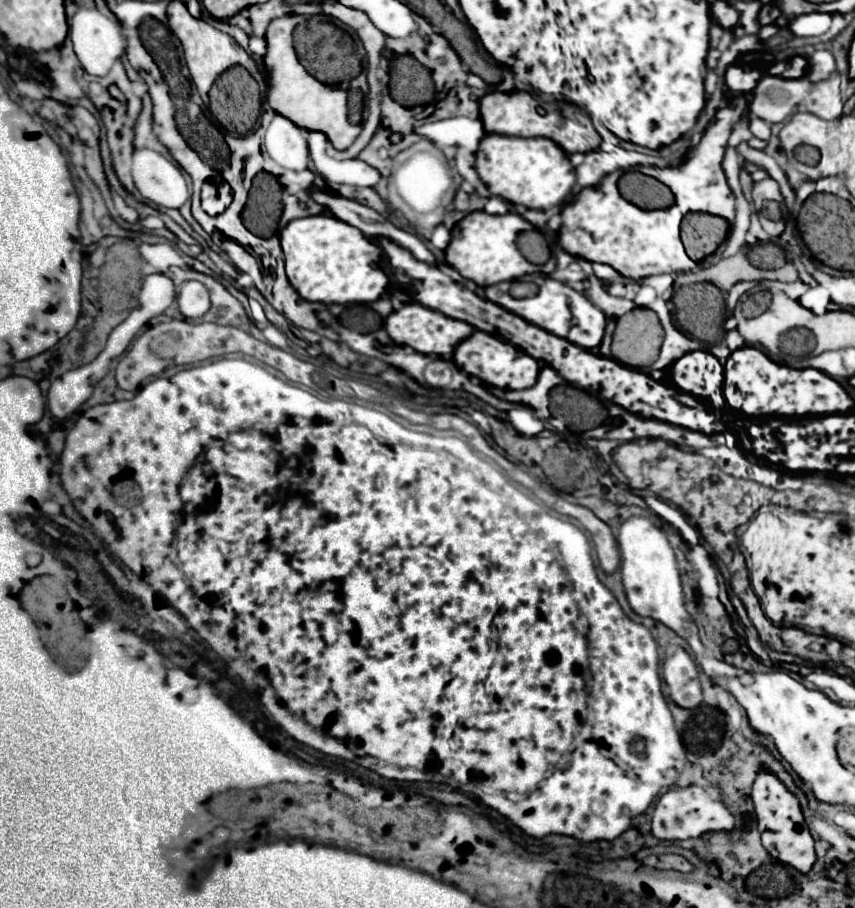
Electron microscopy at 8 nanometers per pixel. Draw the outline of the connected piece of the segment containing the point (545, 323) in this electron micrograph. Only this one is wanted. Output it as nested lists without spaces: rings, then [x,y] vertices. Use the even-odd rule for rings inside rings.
[[[533,273],[533,275],[529,275],[529,279],[539,287],[539,293],[535,297],[515,299],[509,295],[509,283],[499,283],[499,285],[491,285],[491,301],[495,305],[523,317],[525,321],[531,321],[533,325],[539,325],[541,329],[547,329],[549,333],[555,333],[557,337],[563,337],[583,349],[595,349],[601,343],[607,317],[591,301],[587,301],[587,297],[583,297],[569,285],[555,281],[547,275]]]

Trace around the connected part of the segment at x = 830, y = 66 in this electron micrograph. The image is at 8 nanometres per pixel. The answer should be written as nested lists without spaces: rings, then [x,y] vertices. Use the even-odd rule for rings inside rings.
[[[819,49],[819,51],[815,51],[815,53],[809,57],[805,77],[807,77],[811,83],[819,83],[819,81],[829,79],[833,71],[835,71],[833,55],[831,55],[829,51],[825,51],[825,49]]]

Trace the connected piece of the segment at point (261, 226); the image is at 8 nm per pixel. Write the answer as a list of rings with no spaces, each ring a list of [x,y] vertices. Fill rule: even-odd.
[[[259,173],[249,189],[247,203],[243,207],[243,225],[257,237],[273,237],[281,217],[281,195],[283,187],[269,173]]]

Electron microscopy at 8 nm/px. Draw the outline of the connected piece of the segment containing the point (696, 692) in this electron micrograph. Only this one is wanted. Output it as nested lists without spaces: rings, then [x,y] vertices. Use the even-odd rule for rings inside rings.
[[[679,649],[675,655],[671,655],[665,663],[663,663],[663,679],[669,687],[669,697],[675,705],[679,705],[681,709],[697,709],[703,703],[703,693],[701,693],[701,683],[699,683],[699,671],[695,661],[689,657],[687,651]]]

